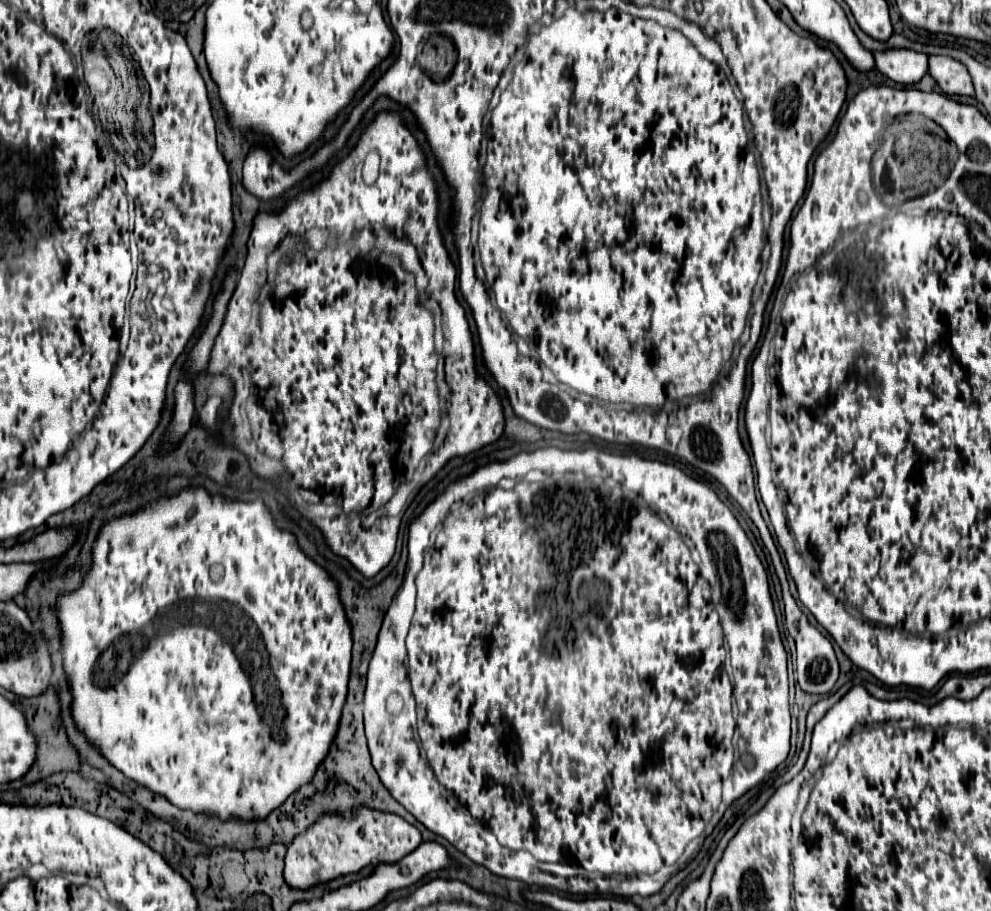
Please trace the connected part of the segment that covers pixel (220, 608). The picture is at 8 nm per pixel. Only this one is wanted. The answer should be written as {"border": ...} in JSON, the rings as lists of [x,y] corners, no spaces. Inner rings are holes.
{"border":[[[189,486],[179,490],[179,494],[161,496],[135,514],[123,514],[105,522],[91,550],[91,566],[77,580],[79,586],[75,590],[51,596],[49,604],[59,624],[59,654],[73,698],[71,718],[87,742],[127,780],[163,796],[179,810],[221,820],[231,816],[241,820],[267,818],[289,794],[313,780],[317,766],[329,754],[347,698],[353,648],[351,622],[339,598],[337,580],[299,548],[297,536],[275,524],[269,506],[261,498],[243,502],[223,494],[209,494],[203,486]],[[215,564],[223,568],[219,580],[213,580],[209,574],[209,568]]]}

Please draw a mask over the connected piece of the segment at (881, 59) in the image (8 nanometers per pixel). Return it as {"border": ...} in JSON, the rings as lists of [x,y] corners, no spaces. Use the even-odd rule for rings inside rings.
{"border":[[[883,50],[873,52],[877,68],[899,84],[913,84],[927,74],[927,56],[915,50]]]}

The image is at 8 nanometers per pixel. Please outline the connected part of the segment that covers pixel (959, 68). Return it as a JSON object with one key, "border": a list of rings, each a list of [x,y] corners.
{"border":[[[929,56],[929,76],[945,94],[973,96],[973,82],[967,68],[949,56]]]}

